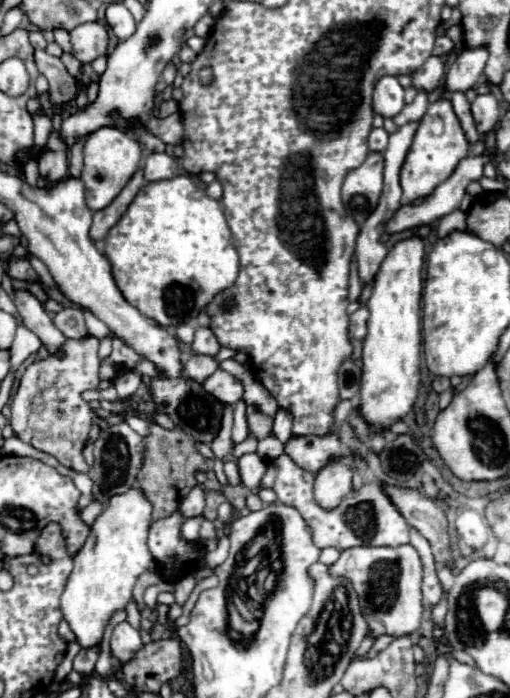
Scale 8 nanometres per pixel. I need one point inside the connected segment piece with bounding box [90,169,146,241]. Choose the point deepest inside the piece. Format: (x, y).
(105, 218)

